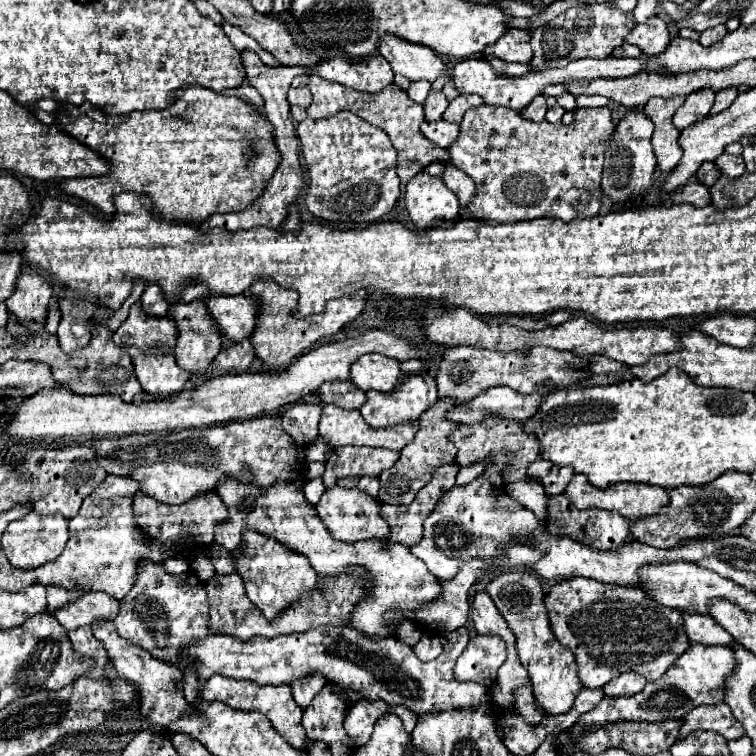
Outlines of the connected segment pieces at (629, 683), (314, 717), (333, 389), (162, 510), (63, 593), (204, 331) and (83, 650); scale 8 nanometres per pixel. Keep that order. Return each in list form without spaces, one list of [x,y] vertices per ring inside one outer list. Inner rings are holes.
[[[630,672],[630,674],[622,674],[622,676],[618,676],[616,680],[608,682],[608,684],[604,686],[604,694],[606,694],[608,698],[616,698],[616,696],[634,696],[634,694],[642,692],[644,686],[646,686],[644,676]]]
[[[326,684],[316,700],[303,711],[302,725],[310,740],[322,740],[326,744],[342,742],[348,744],[344,732],[344,716],[352,704],[344,702],[332,684]]]
[[[340,380],[326,382],[322,384],[318,392],[324,404],[336,404],[342,408],[360,408],[366,400],[366,394],[358,390],[354,384],[350,384],[350,380],[348,382],[340,382]]]
[[[208,492],[202,496],[192,498],[186,504],[180,506],[170,506],[170,504],[162,504],[152,500],[150,496],[144,494],[136,494],[134,496],[134,518],[136,524],[142,528],[144,534],[148,534],[150,538],[162,542],[165,548],[171,548],[174,544],[179,545],[180,548],[186,546],[184,536],[192,536],[198,544],[212,544],[214,536],[212,530],[216,528],[216,524],[222,524],[228,516],[228,508],[222,504],[220,496],[216,496],[216,492]],[[178,538],[182,538],[179,541]]]
[[[48,588],[48,612],[56,614],[60,608],[64,608],[68,602],[84,596],[86,592],[76,592],[76,590],[64,590],[64,588]]]
[[[202,300],[192,302],[192,304],[172,304],[170,314],[174,316],[174,320],[178,324],[178,342],[176,342],[176,350],[174,350],[176,364],[182,370],[190,372],[192,376],[202,378],[222,348],[222,336],[216,328],[214,320],[208,316],[208,310]]]
[[[84,626],[84,628],[70,630],[70,632],[68,632],[68,638],[70,638],[72,648],[74,648],[76,652],[80,652],[82,656],[88,656],[88,658],[94,660],[94,668],[90,668],[90,670],[84,674],[84,678],[92,678],[92,680],[106,678],[104,672],[106,672],[110,660],[108,660],[106,650],[102,648],[102,644],[94,638],[92,628],[90,628],[90,626]]]

